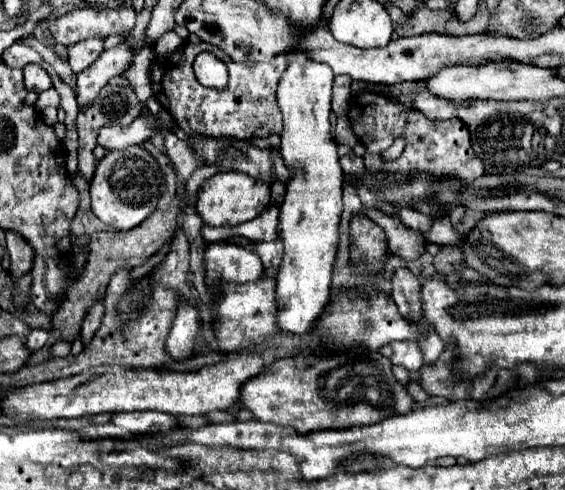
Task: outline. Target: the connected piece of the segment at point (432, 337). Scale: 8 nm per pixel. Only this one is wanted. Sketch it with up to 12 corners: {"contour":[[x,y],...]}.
{"contour":[[427,332],[419,344],[425,364],[435,364],[443,342],[435,332]]}

